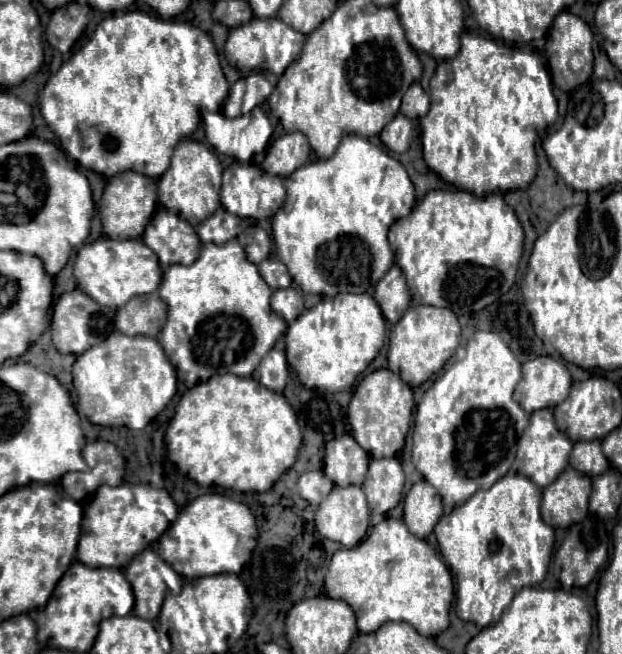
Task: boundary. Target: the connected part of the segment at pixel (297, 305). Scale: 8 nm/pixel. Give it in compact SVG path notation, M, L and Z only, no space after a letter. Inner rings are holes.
M290 286L284 290L274 290L272 294L272 302L270 302L272 310L282 316L286 322L296 320L302 312L304 312L304 298L302 298L302 290Z

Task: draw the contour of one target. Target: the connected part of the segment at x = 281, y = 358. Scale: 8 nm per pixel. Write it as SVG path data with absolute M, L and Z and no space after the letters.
M282 342L278 346L274 346L264 358L262 364L254 370L252 374L254 380L258 380L262 386L274 390L274 392L282 392L288 380L288 362L286 362L286 354L282 348Z

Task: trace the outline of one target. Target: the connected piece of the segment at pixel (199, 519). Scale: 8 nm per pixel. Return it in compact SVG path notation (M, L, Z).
M211 493L188 504L178 520L160 538L160 556L182 576L200 578L210 574L238 574L256 548L258 528L254 514L242 502Z

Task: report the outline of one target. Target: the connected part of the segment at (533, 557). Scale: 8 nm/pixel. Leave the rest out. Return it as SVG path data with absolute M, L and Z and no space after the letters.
M506 474L488 490L478 490L470 500L442 516L442 520L436 524L434 534L438 538L440 552L458 582L456 614L462 620L476 622L482 628L494 624L500 620L504 608L520 588L534 586L544 580L553 554L554 530L540 516L540 498L542 488L530 482L530 478L520 474Z

